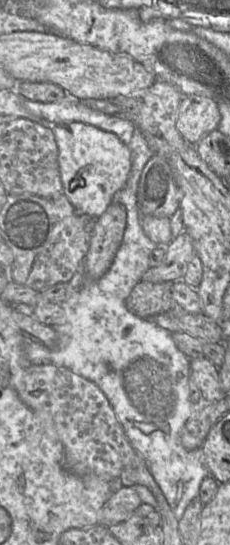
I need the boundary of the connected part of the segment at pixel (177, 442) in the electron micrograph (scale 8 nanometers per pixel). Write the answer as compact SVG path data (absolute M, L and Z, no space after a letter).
M137 127L128 146L131 151L131 170L125 186L115 193L113 199L113 202L122 204L126 209L126 227L122 243L112 265L98 280L89 279L86 276L85 268L81 265L72 279L67 282L67 296L61 303L64 309L64 318L56 326L51 326L58 334L57 345L54 348L48 348L36 341L25 340L24 352L29 363L54 364L65 367L93 382L102 390L131 446L145 462L175 518L180 520L189 503L198 498L202 480L211 474L202 449L186 450L181 443L182 428L197 408L189 399L190 359L178 349L171 332L147 319L139 318L126 307L126 298L150 267L150 253L159 247L147 237L141 227L142 216L139 213L136 199L141 173L152 157L152 151Z

